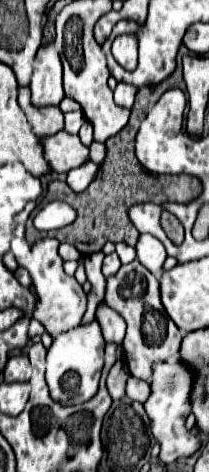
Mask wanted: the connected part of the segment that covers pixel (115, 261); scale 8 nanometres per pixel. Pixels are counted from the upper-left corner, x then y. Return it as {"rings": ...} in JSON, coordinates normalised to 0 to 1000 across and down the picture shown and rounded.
{"rings":[[[531,536],[531,540],[502,540],[502,553],[493,553],[493,583],[502,587],[531,587],[569,574],[579,566],[579,553],[569,553],[569,540],[560,536]]]}

